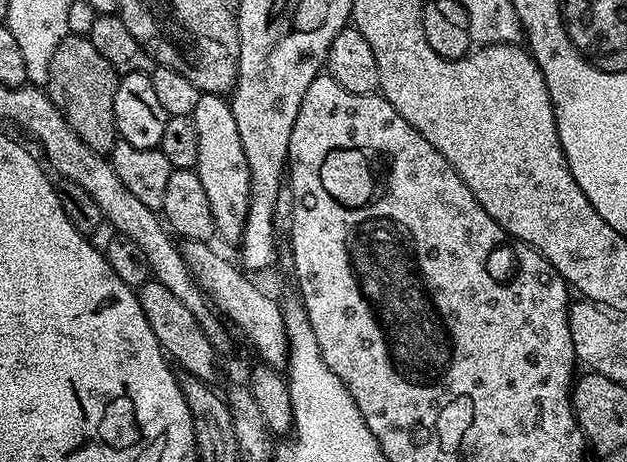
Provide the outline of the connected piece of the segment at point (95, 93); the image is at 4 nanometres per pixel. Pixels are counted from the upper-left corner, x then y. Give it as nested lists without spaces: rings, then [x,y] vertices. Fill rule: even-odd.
[[[67,34],[57,45],[53,53],[53,61],[49,61],[49,77],[45,90],[53,105],[69,121],[69,129],[89,145],[89,149],[100,153],[110,153],[117,142],[115,118],[113,117],[113,97],[117,93],[120,76],[97,53],[97,45],[93,45],[90,37]]]

